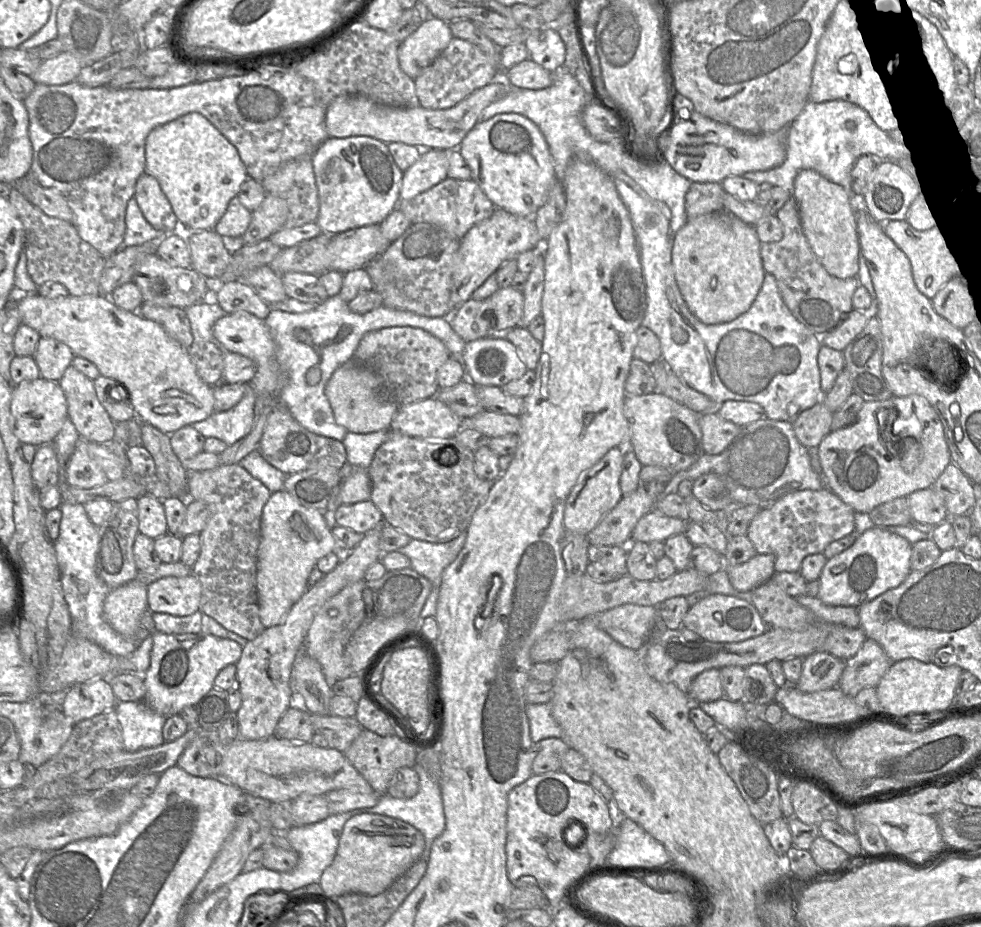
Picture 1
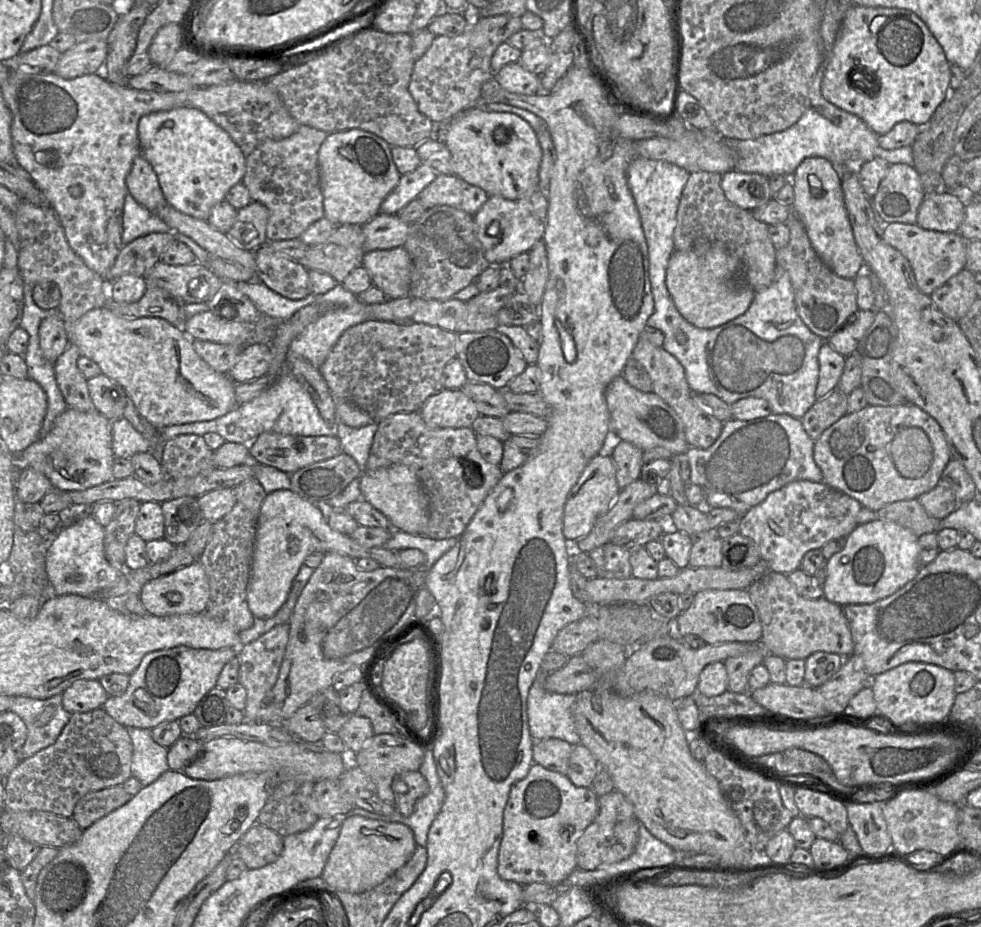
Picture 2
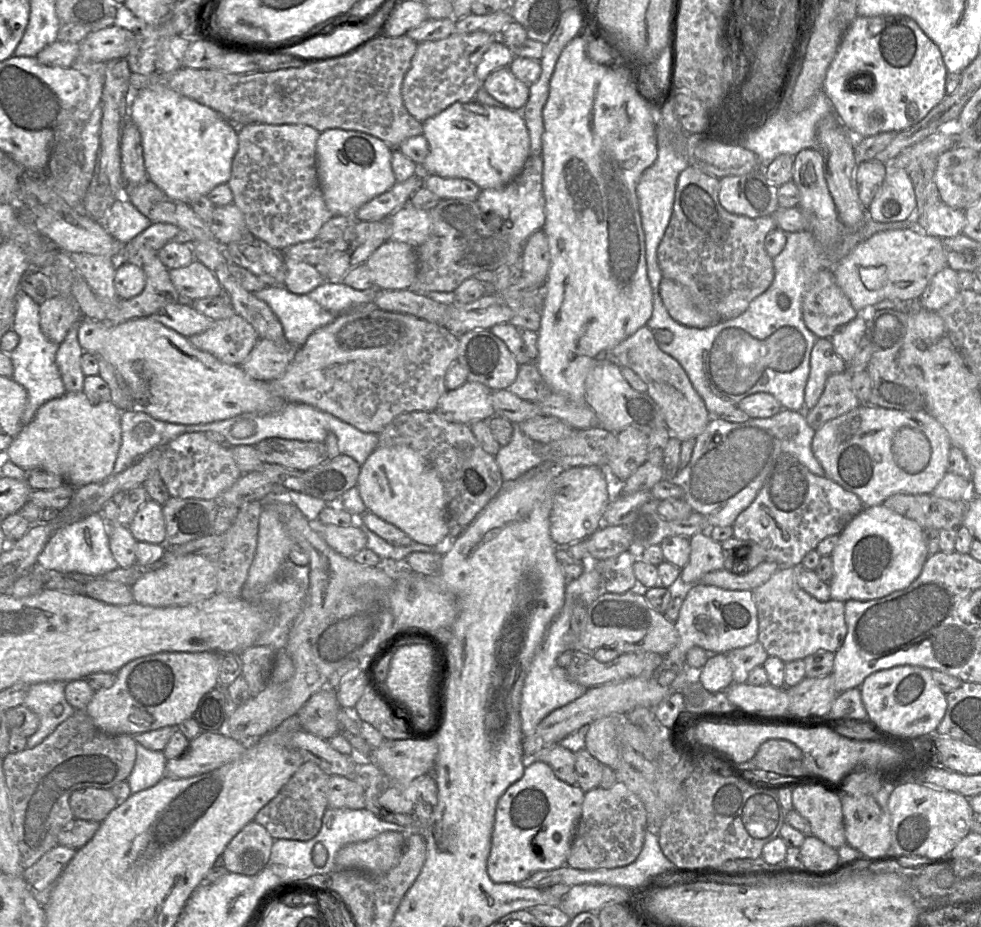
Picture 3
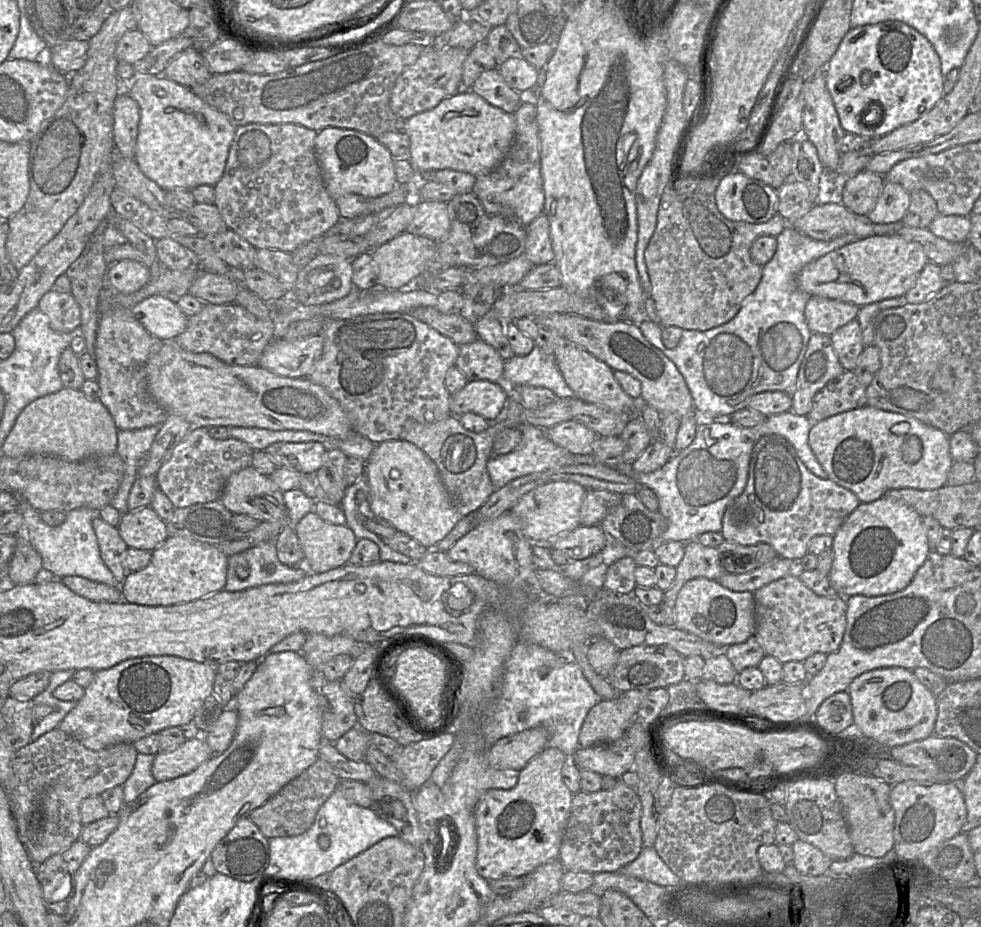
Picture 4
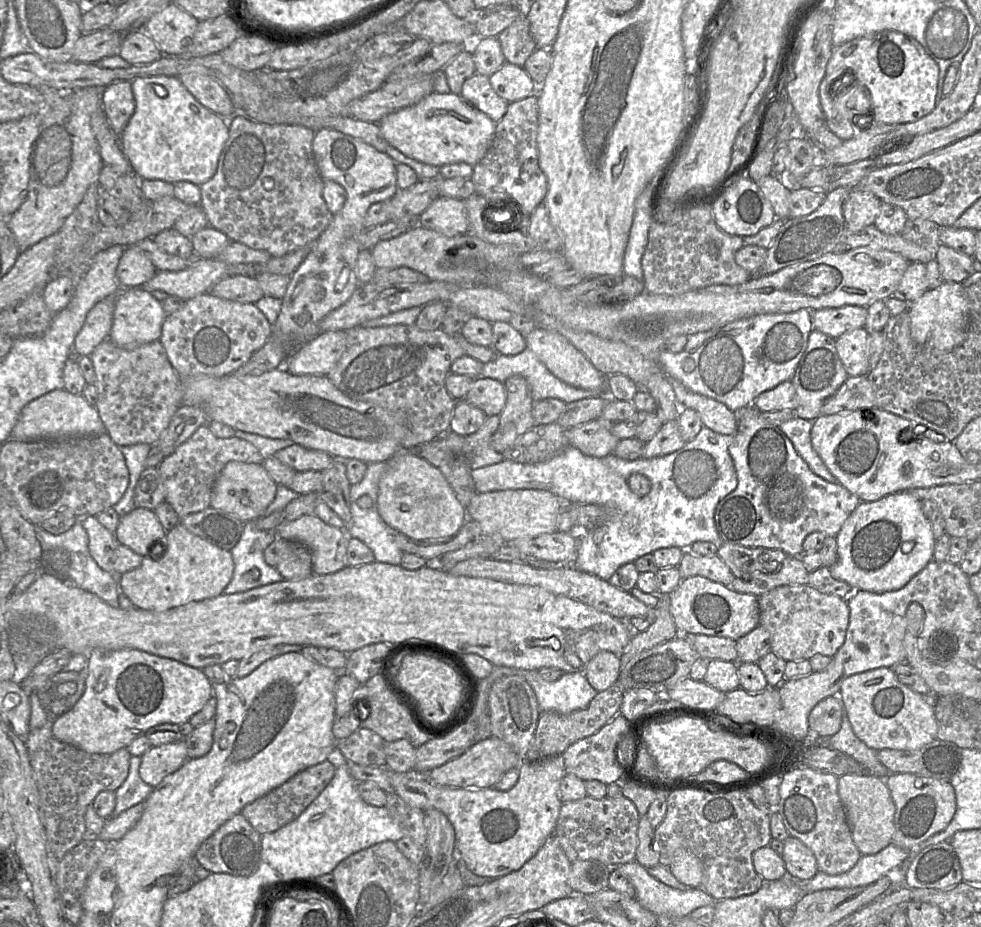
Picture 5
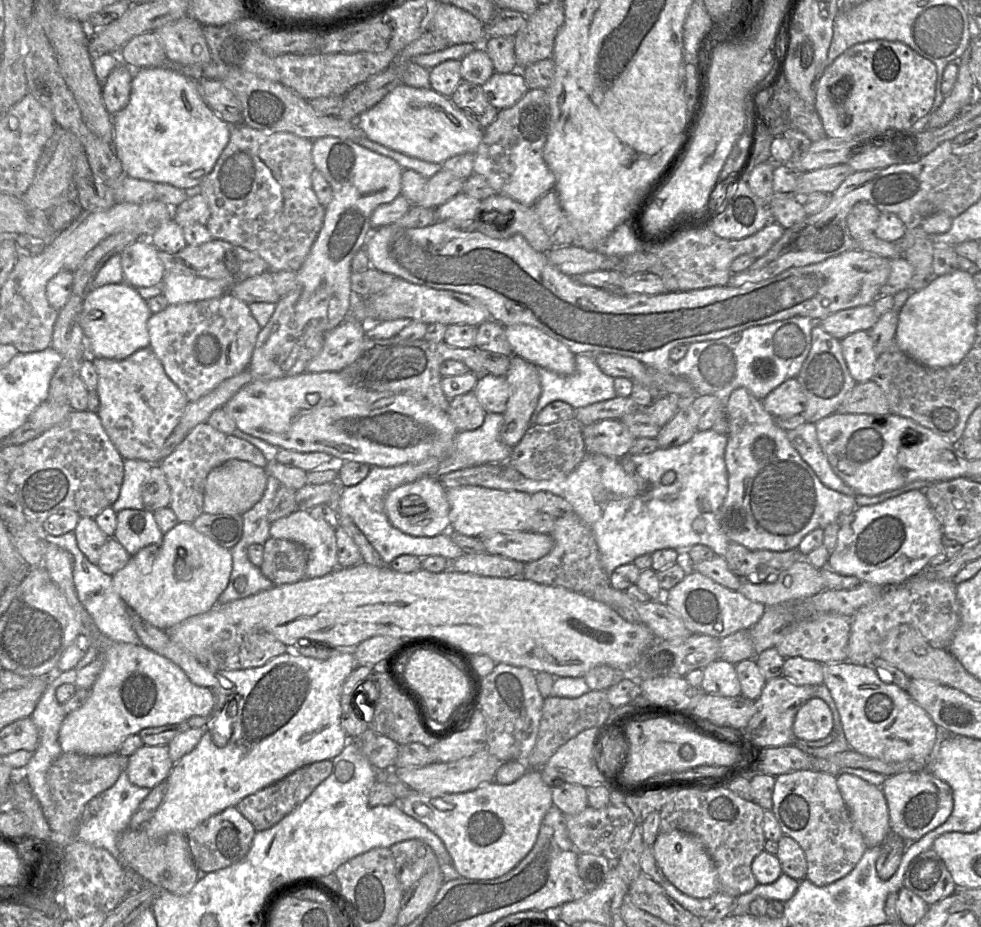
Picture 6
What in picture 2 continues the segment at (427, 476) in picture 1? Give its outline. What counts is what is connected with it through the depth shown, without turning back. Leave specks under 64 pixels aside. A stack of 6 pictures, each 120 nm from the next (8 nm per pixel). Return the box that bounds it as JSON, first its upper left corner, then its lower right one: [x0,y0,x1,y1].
[366,411,504,539]

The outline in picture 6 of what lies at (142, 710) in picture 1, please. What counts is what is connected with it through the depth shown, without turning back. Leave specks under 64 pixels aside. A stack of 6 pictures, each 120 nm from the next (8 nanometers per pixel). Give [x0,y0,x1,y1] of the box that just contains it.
[76,753,152,871]

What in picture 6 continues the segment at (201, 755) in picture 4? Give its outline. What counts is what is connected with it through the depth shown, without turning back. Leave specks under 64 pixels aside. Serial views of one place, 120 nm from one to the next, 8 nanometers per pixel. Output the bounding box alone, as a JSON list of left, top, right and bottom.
[127,745,173,789]

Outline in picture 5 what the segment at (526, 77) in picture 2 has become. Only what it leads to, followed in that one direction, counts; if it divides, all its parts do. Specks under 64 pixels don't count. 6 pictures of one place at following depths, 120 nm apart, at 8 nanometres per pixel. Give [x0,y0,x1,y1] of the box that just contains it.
[460,73,509,123]

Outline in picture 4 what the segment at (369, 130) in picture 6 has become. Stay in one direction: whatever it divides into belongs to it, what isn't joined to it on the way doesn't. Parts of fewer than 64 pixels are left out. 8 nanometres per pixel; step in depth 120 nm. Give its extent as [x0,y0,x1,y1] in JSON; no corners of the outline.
[404,89,515,177]

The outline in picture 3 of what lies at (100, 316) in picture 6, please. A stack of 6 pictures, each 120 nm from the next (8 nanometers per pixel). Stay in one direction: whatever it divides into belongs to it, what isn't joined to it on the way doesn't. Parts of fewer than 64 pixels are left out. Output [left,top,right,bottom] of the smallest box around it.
[152,302,214,338]

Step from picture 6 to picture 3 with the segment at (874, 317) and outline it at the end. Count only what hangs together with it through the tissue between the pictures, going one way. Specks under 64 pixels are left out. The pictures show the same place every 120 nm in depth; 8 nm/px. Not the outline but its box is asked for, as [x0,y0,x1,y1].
[802,268,857,338]

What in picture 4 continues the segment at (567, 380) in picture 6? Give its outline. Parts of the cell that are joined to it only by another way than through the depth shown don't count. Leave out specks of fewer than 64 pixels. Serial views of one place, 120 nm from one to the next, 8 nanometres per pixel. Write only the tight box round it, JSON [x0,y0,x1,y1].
[502,343,577,398]

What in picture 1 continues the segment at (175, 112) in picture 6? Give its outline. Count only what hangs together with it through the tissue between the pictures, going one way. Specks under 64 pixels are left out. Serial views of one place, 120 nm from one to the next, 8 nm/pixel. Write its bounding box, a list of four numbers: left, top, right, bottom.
[145,112,249,233]

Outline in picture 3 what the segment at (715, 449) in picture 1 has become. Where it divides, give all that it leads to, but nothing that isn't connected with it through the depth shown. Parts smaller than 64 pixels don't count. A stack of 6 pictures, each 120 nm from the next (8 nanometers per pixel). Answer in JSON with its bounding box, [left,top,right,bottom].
[612,326,711,441]

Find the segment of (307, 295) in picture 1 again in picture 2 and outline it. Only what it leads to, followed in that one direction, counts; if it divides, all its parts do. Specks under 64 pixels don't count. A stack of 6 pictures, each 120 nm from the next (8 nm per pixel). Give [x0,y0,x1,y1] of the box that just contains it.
[255,243,311,300]

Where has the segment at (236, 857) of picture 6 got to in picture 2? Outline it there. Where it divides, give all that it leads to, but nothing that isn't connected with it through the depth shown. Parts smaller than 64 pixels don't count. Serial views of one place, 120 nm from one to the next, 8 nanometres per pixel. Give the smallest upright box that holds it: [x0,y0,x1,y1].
[232,823,283,869]

